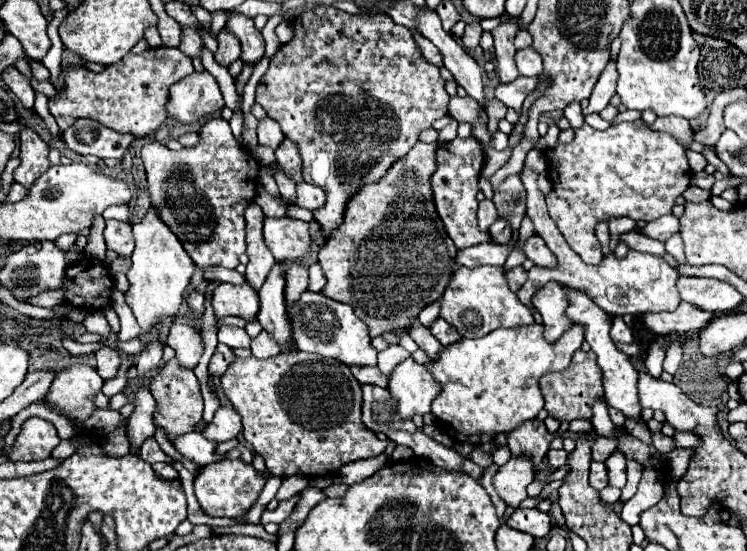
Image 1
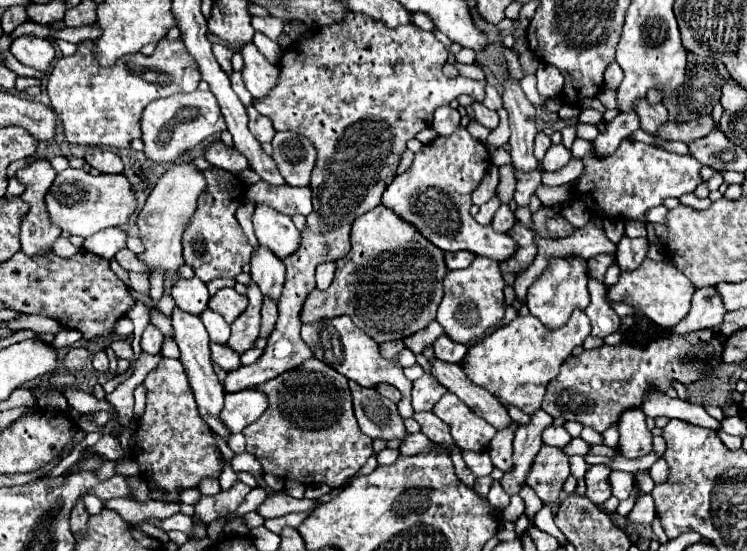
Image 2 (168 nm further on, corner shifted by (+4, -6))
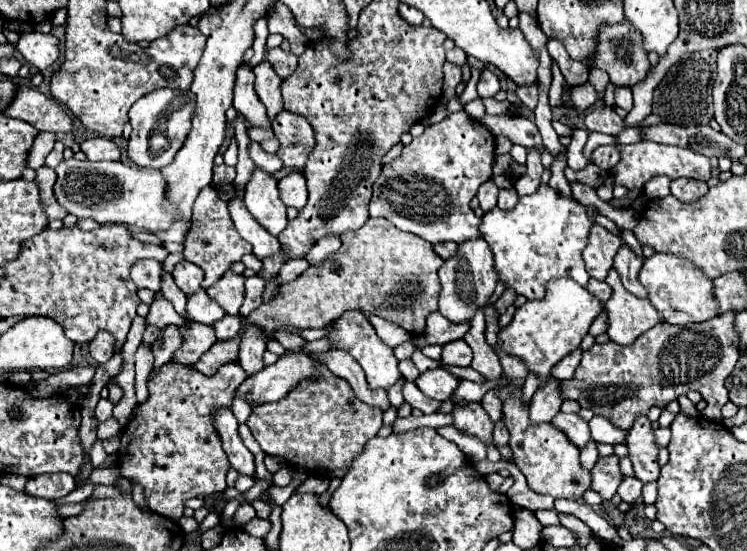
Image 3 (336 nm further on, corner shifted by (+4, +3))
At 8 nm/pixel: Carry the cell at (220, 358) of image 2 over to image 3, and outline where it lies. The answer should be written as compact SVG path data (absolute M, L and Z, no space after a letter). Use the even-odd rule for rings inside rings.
M226 315L224 319L220 319L214 325L214 331L216 331L216 339L218 341L228 341L228 339L236 337L236 333L240 331L240 319L232 317L232 315Z

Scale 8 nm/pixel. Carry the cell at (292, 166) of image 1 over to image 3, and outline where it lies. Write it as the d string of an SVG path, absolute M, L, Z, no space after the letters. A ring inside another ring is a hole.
M282 111L274 117L272 131L280 141L280 149L276 155L282 159L284 167L302 173L306 167L308 155L316 145L312 125L296 113Z

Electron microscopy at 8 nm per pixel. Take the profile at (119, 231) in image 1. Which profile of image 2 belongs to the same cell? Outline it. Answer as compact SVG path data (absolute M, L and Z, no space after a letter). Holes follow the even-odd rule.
M124 248L124 250L120 250L120 252L116 254L116 262L118 262L124 270L128 270L128 272L148 274L148 266L146 266L142 260L138 260L138 256L136 256L132 250L128 250L128 248Z

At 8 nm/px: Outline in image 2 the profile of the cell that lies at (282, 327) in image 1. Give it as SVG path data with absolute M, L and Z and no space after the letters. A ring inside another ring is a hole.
M258 246L250 258L250 276L262 290L262 294L280 298L284 284L284 264L266 246Z

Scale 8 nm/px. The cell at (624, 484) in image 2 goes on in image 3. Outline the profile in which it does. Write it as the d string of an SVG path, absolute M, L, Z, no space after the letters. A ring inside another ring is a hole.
M624 475L624 477L622 477L622 481L620 481L618 495L622 497L622 501L626 501L626 503L632 503L634 499L638 499L638 497L640 497L640 489L642 489L642 485L644 485L644 483L642 483L640 479Z

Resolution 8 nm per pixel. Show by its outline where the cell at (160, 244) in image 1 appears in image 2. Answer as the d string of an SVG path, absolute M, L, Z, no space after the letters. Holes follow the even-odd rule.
M192 158L174 164L168 168L156 182L154 190L150 192L146 206L138 214L138 228L140 228L140 240L146 246L146 252L140 254L138 258L148 262L150 270L154 268L164 268L166 276L176 274L178 268L184 264L182 258L182 234L186 230L186 224L196 210L198 196L206 190L206 180L202 170L198 170L192 164Z

